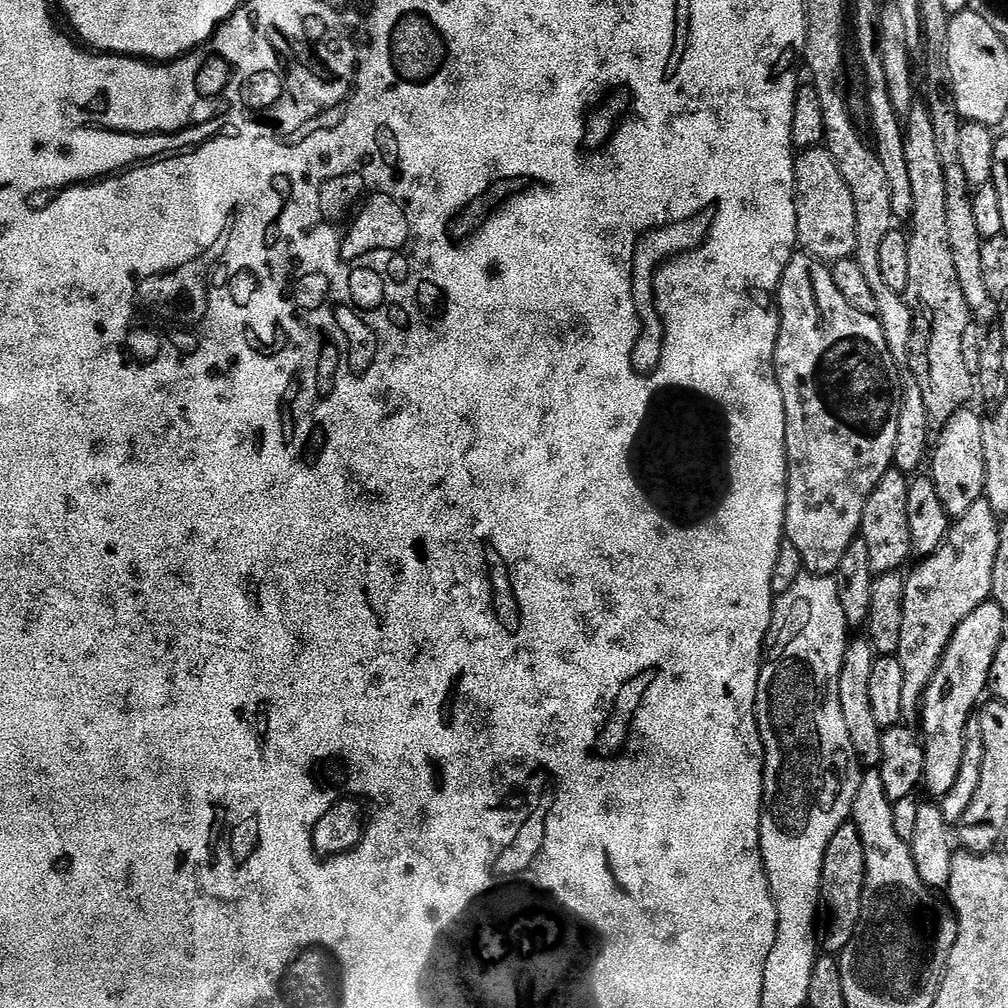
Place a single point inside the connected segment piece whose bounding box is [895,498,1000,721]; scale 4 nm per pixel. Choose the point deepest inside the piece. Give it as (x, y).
(947, 586)

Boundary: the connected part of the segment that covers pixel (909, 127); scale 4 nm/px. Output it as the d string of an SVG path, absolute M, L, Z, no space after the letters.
M916 106L907 113L904 128L905 154L910 181L914 190L914 206L908 238L908 285L902 288L914 318L912 357L908 363L910 375L922 390L928 419L943 426L958 409L965 407L974 396L974 372L968 369L964 357L964 339L968 323L973 323L971 309L959 282L958 269L951 249L949 223L946 214L946 180L943 178L942 158L938 156L937 135L927 107Z

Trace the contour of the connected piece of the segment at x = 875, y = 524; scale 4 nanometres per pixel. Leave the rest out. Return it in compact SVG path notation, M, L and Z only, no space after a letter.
M899 470L888 472L878 486L874 486L874 494L870 494L870 502L866 502L866 514L862 514L862 526L859 537L867 545L870 554L870 570L881 576L887 572L899 572L908 559L913 559L912 538L910 534L909 515L907 514L907 494L909 477Z

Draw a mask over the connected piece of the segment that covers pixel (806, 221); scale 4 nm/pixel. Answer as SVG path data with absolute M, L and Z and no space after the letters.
M827 147L806 148L796 156L796 217L796 239L808 255L825 262L855 257L854 198Z

